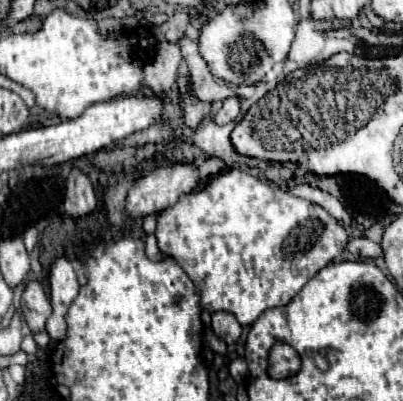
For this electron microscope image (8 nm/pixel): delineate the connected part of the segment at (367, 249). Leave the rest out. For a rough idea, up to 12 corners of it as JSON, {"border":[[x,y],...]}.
{"border":[[351,237],[347,251],[357,259],[375,259],[381,245],[365,237]]}

